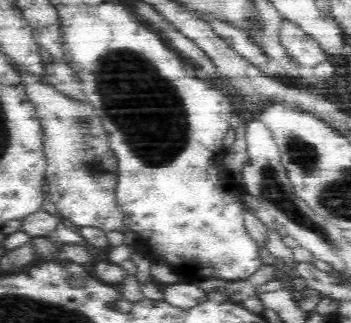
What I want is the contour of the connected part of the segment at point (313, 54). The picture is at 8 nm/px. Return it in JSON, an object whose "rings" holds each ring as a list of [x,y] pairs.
{"rings":[[[284,18],[279,29],[279,37],[283,47],[289,50],[302,66],[313,67],[328,58],[320,44],[291,20]]]}

